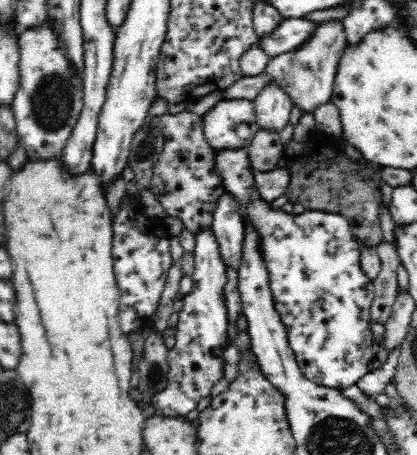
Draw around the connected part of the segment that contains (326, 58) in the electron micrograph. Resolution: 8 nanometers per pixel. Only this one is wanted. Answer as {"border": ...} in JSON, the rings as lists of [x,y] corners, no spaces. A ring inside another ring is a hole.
{"border":[[[334,19],[321,23],[315,29],[315,32],[297,48],[269,57],[267,66],[265,66],[265,70],[261,74],[250,77],[244,76],[235,84],[232,84],[224,92],[224,98],[245,98],[252,101],[265,88],[265,85],[275,83],[289,95],[293,106],[297,106],[301,114],[313,114],[318,106],[332,100],[334,80],[342,52],[346,47],[345,42],[342,21]]]}

